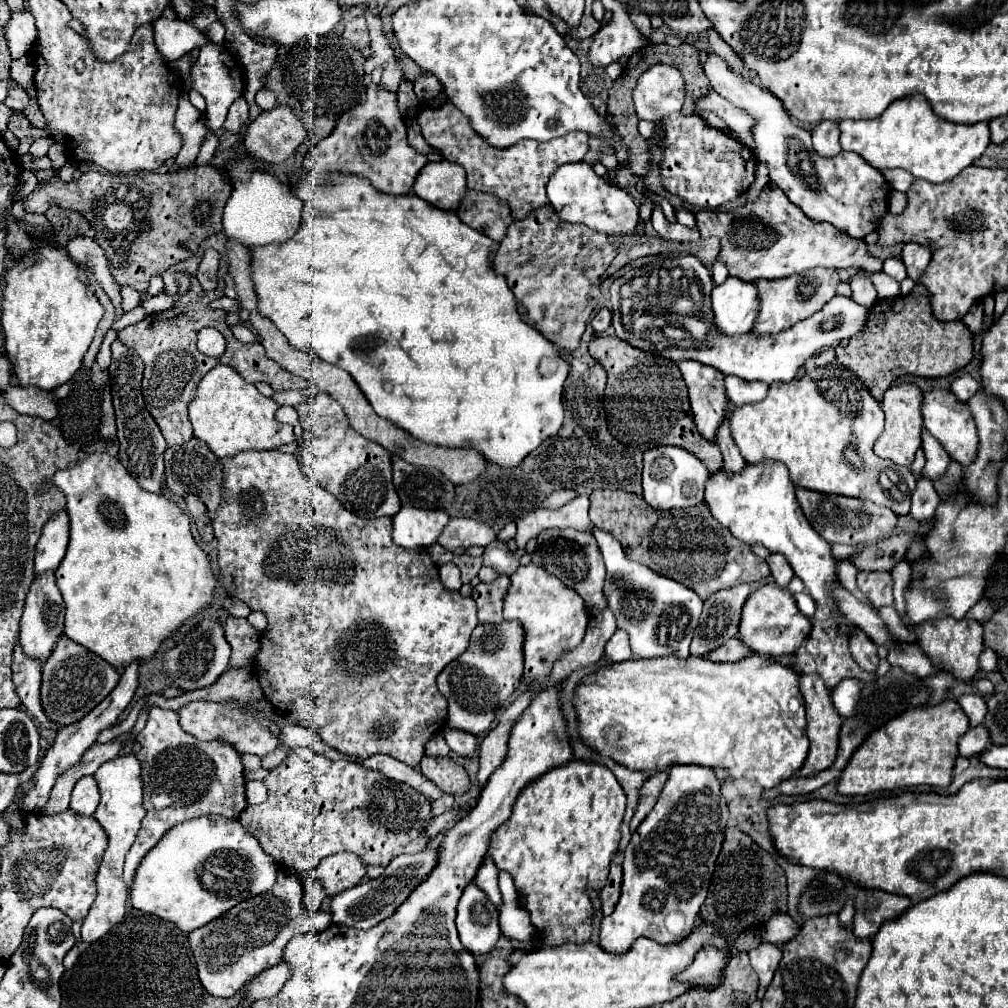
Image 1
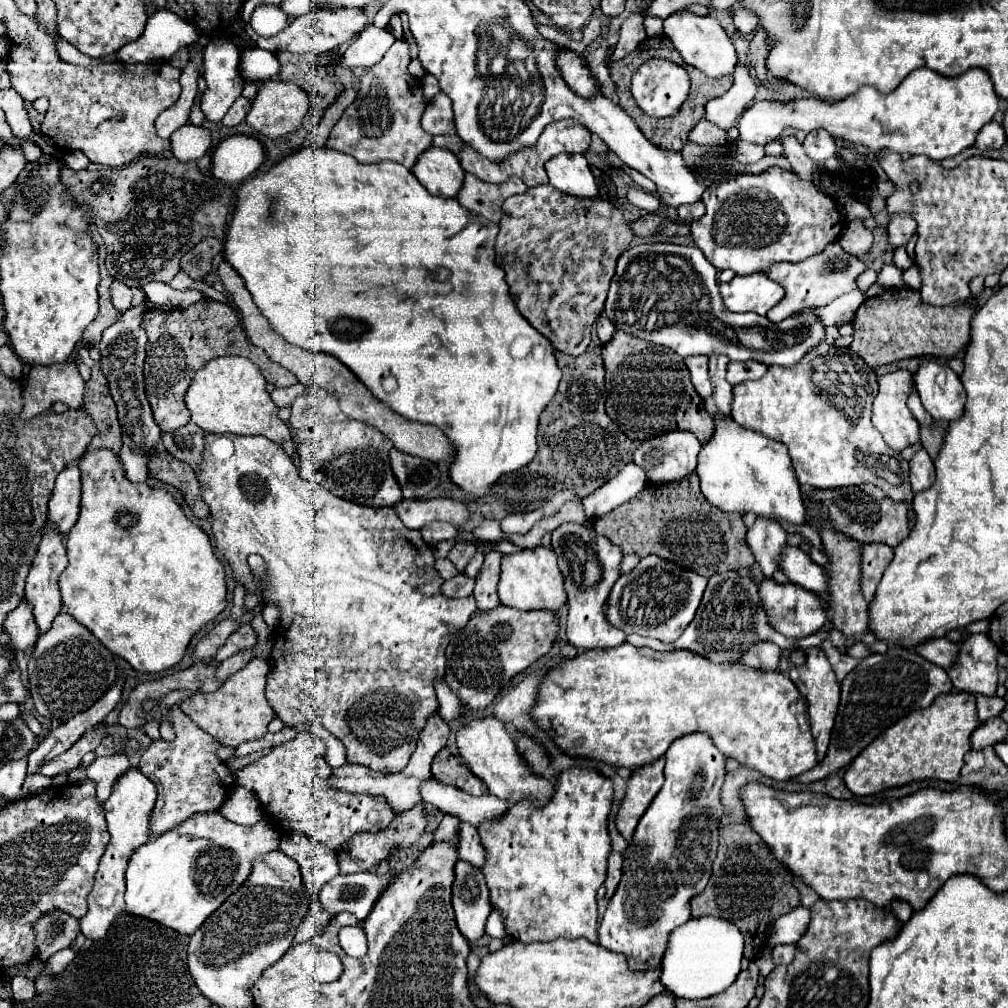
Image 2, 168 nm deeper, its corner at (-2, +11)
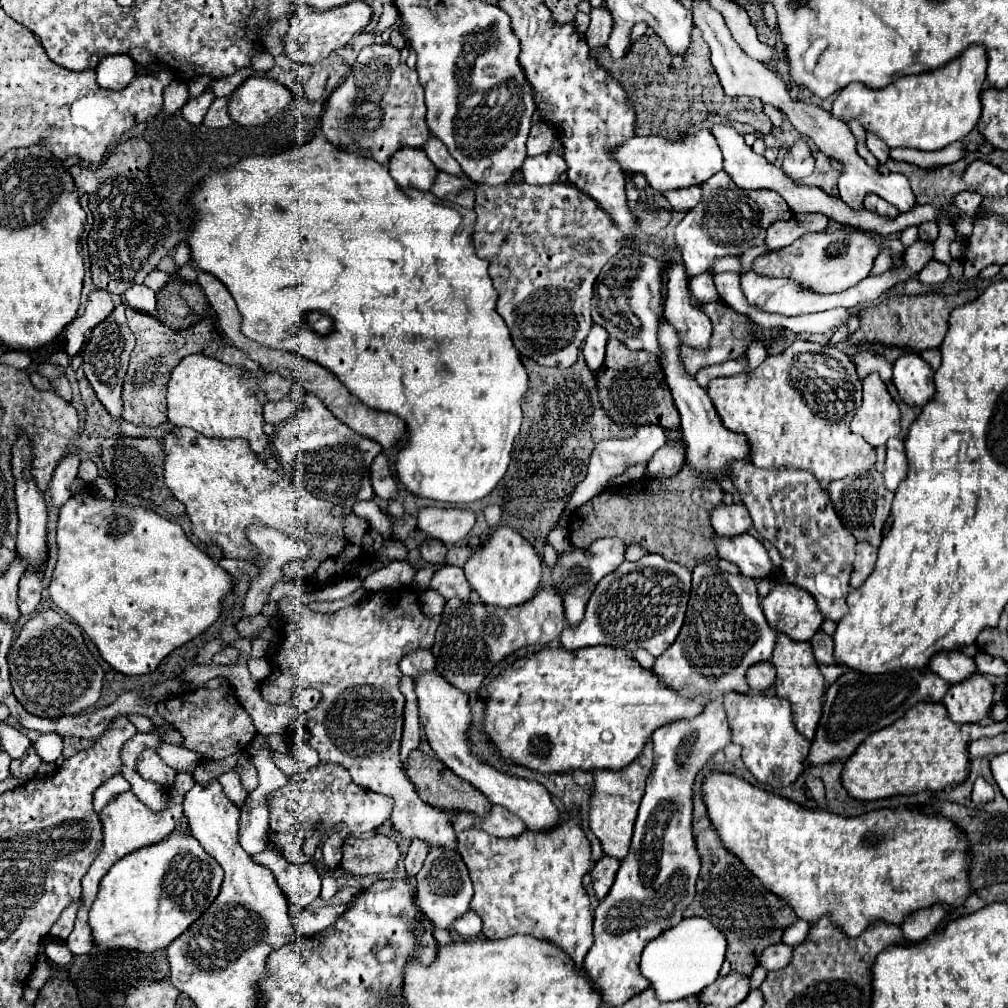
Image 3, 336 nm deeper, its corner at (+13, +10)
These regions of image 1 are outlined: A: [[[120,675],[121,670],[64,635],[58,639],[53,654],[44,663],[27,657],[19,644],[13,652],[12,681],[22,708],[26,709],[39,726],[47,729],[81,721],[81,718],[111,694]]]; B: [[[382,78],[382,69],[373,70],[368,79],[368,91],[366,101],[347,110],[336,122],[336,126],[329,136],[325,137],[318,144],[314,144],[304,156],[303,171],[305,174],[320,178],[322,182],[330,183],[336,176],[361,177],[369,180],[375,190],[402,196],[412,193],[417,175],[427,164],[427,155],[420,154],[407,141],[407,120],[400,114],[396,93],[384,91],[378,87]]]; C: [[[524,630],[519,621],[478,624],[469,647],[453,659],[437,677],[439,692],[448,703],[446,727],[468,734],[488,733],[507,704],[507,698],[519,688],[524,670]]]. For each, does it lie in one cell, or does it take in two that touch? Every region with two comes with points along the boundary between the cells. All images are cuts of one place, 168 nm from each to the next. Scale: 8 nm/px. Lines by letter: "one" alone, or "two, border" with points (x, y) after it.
A: two, border (43, 663), (41, 666), (40, 701), (46, 715), (56, 724)
B: one
C: one

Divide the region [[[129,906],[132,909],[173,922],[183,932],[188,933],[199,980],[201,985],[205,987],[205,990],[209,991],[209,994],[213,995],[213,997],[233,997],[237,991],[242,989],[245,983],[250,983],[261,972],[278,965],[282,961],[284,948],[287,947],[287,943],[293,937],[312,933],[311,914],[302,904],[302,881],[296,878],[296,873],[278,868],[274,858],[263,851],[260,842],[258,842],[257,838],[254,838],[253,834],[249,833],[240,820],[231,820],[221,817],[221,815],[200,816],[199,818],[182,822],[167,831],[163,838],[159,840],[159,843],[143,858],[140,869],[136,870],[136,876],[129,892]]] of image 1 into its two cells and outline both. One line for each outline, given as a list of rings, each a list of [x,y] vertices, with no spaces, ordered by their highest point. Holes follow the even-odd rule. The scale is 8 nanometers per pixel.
[[[221,815],[200,816],[167,831],[143,858],[129,892],[129,906],[173,922],[183,932],[190,933],[211,920],[220,918],[244,900],[269,892],[276,883],[278,869],[274,858],[263,851],[260,842],[240,820],[231,820]]]
[[[279,868],[276,883],[269,892],[244,900],[220,918],[188,933],[201,985],[213,997],[233,997],[245,983],[250,983],[261,972],[278,965],[287,943],[300,934],[312,933],[311,925],[311,914],[302,904],[302,881],[296,878],[296,873]]]

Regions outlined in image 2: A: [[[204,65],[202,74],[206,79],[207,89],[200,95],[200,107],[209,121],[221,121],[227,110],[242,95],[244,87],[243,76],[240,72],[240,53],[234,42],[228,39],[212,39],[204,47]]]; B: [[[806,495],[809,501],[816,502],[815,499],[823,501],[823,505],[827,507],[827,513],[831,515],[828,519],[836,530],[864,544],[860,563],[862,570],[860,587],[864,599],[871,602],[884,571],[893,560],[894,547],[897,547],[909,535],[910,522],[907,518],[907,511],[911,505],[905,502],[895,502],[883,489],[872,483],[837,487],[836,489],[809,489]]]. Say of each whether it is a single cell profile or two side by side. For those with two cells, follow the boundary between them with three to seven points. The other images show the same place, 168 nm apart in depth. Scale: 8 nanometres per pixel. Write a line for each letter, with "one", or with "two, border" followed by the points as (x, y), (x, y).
A: one
B: two, border (864, 544), (879, 541), (885, 542), (893, 548)

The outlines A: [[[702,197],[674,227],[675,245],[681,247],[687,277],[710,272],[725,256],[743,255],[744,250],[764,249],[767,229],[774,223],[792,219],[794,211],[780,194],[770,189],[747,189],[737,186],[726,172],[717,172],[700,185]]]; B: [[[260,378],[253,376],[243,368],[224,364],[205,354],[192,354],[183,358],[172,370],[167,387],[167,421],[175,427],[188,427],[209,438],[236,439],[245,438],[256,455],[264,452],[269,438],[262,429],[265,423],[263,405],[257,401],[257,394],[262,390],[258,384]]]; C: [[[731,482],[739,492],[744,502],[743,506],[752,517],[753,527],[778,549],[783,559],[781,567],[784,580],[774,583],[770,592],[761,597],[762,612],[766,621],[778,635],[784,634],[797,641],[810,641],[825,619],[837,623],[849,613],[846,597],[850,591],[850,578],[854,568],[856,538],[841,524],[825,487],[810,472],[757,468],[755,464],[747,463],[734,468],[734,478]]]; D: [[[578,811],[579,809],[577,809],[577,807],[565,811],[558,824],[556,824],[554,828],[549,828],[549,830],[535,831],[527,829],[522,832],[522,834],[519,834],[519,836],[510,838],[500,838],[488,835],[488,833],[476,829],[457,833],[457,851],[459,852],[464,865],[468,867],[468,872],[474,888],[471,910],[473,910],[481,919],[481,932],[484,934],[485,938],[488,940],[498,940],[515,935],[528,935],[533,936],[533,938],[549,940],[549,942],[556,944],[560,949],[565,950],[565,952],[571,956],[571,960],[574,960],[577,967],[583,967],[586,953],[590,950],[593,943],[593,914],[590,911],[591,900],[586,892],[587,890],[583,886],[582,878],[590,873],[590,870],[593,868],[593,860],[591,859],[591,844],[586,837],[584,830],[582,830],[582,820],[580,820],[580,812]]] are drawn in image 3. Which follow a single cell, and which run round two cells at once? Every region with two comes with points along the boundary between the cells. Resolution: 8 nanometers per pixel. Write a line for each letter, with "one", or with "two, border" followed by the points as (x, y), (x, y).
A: one
B: one
C: two, border (784, 580), (805, 589), (816, 603), (817, 610), (825, 618)
D: one

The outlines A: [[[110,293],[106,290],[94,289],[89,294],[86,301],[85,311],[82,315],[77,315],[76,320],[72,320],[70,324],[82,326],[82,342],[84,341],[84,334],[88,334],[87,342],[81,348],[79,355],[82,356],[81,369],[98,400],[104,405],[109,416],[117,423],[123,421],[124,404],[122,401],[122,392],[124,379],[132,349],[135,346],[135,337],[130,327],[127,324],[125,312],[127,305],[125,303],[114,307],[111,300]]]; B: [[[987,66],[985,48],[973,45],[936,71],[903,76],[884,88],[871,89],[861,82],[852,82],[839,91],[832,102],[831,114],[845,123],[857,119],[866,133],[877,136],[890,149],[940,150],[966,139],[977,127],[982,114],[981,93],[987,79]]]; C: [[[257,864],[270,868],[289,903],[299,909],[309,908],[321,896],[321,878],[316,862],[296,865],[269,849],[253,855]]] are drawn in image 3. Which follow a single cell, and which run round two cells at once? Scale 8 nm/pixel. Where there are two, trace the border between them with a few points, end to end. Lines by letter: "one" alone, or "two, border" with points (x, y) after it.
A: two, border (114, 307), (104, 319), (87, 333)
B: one
C: one

